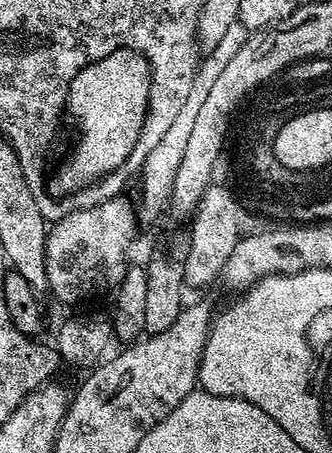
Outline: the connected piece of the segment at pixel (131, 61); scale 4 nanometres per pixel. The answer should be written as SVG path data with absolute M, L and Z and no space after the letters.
M117 49L101 60L80 69L69 85L67 111L79 125L81 135L71 159L59 169L56 187L73 193L99 178L110 176L107 161L120 161L123 166L140 142L152 98L152 69L149 61L133 49Z

